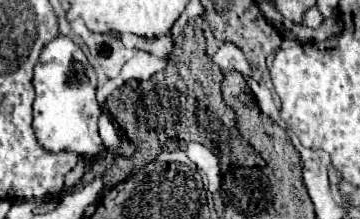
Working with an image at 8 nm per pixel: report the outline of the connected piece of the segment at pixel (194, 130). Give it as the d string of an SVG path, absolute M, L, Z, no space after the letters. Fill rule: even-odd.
M177 58L171 64L167 64L165 72L155 74L153 80L141 80L141 82L131 80L131 82L123 84L121 88L117 88L107 98L105 106L111 112L111 116L117 120L117 124L121 126L123 134L135 146L135 154L131 158L115 158L113 166L103 174L105 186L115 186L115 184L123 182L135 170L149 164L163 150L163 144L169 138L181 138L185 142L199 142L199 144L207 146L213 154L217 154L221 176L225 176L225 172L229 170L229 162L225 162L221 158L221 152L213 142L209 142L205 136L201 136L201 132L199 132L199 128L195 124L195 92L193 92L193 84L195 84L195 78L189 72L187 64L183 64Z

